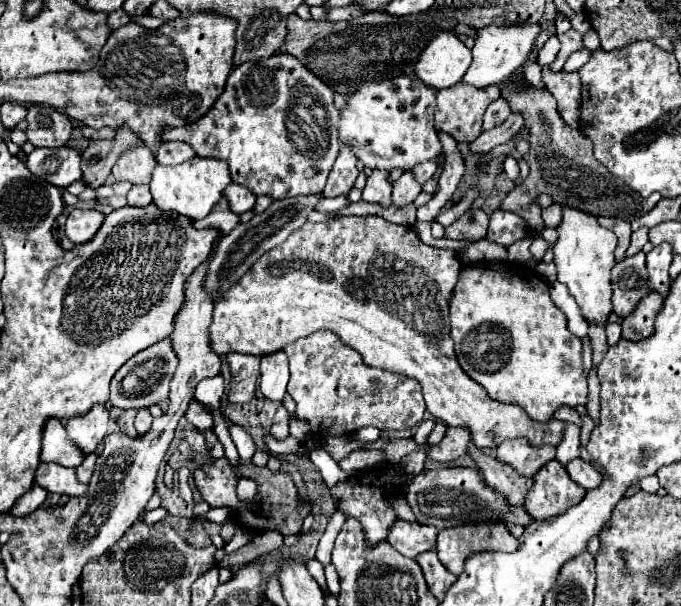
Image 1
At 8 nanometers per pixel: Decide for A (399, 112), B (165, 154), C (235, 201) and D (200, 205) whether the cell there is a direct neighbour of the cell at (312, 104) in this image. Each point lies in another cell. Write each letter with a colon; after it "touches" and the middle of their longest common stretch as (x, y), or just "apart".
A: touches (337, 129)
B: touches (183, 141)
C: touches (246, 187)
D: touches (221, 160)

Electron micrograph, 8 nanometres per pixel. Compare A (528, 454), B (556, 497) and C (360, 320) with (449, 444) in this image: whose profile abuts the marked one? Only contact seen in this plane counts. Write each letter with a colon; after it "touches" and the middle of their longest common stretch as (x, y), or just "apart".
A: apart
B: apart
C: touches (463, 427)

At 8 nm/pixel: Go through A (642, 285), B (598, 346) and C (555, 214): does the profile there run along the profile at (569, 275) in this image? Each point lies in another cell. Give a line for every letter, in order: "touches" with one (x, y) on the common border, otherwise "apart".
A: touches (612, 288)
B: touches (597, 325)
C: touches (562, 217)

